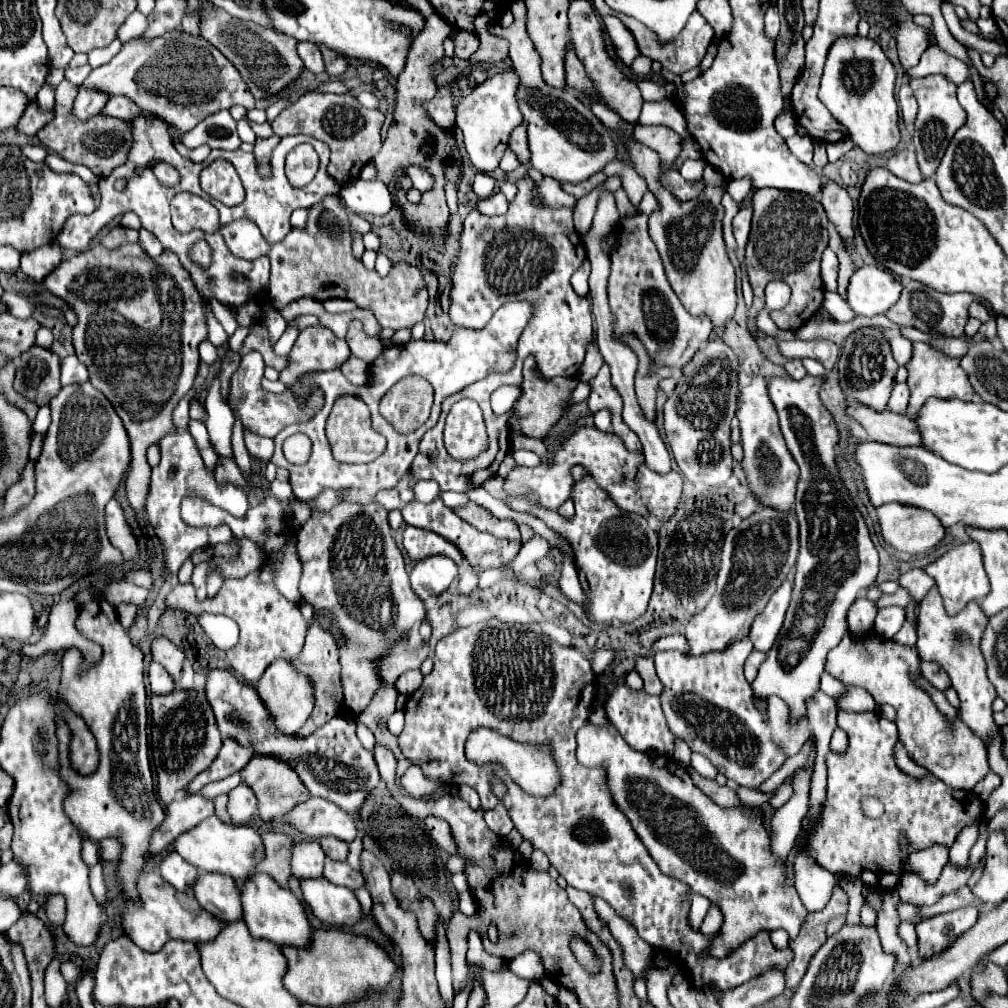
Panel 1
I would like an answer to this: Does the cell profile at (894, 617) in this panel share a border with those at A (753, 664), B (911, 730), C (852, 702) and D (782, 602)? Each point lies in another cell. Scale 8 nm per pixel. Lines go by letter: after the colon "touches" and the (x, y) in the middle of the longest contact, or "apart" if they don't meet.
A: apart
B: touches (882, 635)
C: apart
D: apart

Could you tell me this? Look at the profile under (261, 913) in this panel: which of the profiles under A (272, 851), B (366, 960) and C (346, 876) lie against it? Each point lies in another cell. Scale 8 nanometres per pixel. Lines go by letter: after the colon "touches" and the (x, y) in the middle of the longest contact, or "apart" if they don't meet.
A: touches (271, 878)
B: touches (300, 946)
C: apart

